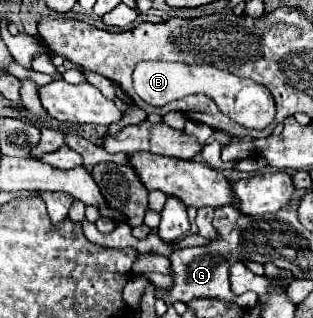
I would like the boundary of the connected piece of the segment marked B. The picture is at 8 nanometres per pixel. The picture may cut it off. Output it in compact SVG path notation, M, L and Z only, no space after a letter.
M141 62L135 66L133 84L135 84L135 92L147 104L153 106L165 106L189 94L203 92L215 100L215 104L223 114L227 114L231 120L235 120L237 124L249 130L263 130L275 120L275 100L263 84L257 84L247 78L237 78L213 66L189 66L179 62Z

